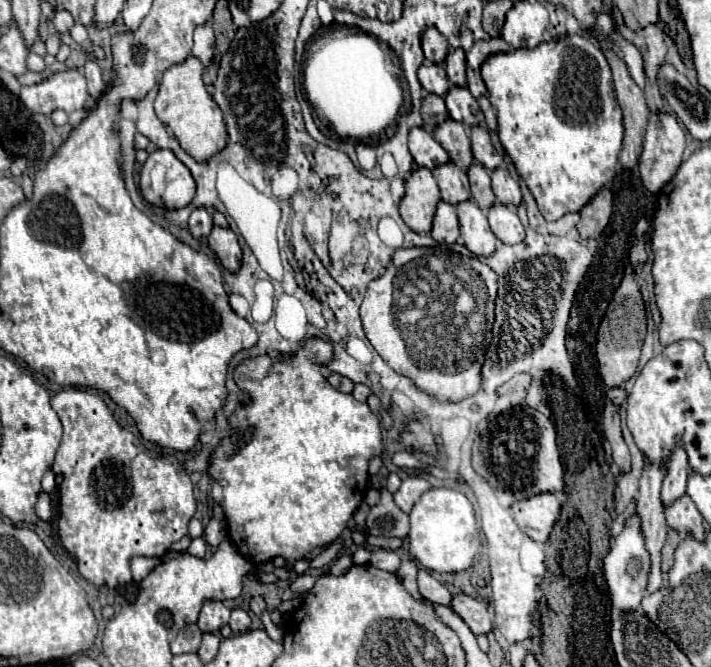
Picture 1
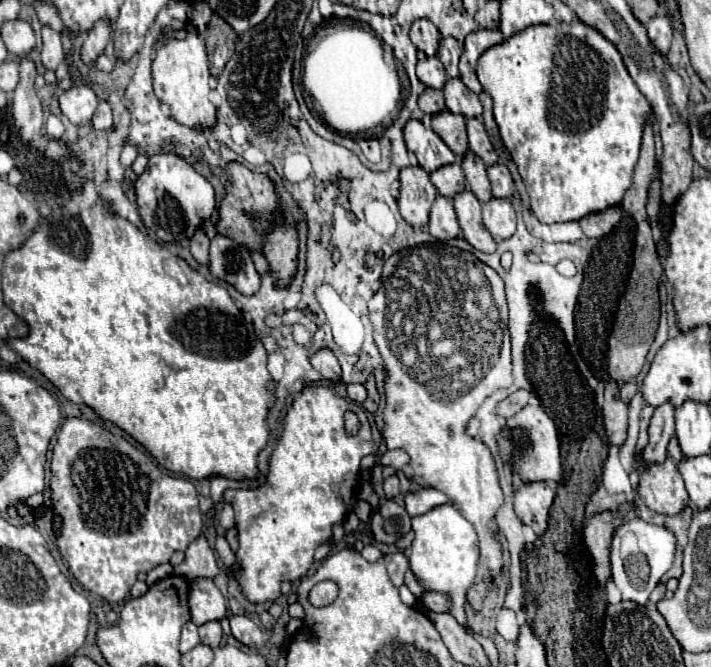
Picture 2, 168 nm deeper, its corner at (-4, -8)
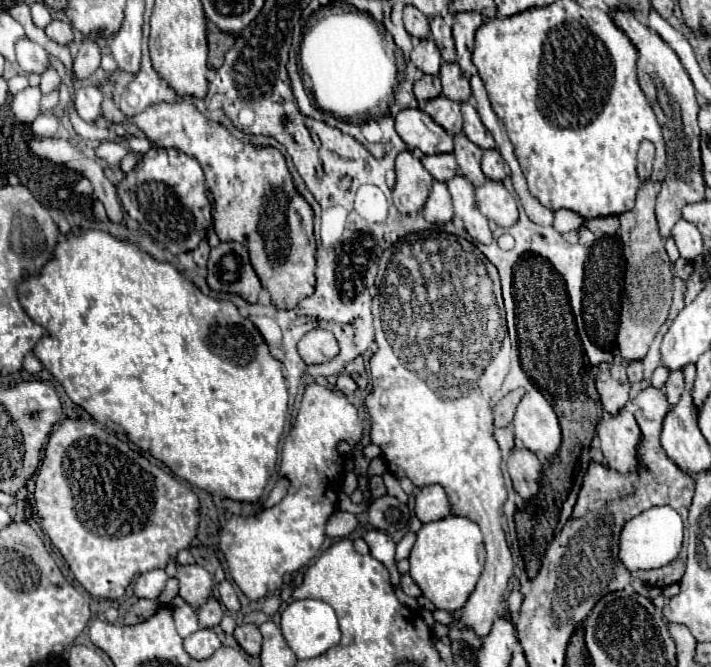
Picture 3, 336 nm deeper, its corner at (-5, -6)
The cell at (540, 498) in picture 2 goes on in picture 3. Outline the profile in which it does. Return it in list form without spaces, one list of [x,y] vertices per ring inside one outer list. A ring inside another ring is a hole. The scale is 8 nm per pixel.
[[[513,447],[509,459],[507,459],[507,469],[513,481],[513,487],[517,493],[527,501],[537,495],[539,489],[539,479],[541,479],[541,459],[531,453],[529,449],[517,449]]]

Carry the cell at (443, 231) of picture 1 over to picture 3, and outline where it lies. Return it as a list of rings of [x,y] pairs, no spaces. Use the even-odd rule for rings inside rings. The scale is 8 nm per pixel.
[[[433,179],[431,193],[427,197],[427,203],[423,205],[423,217],[435,225],[445,225],[447,221],[453,219],[451,195],[449,195],[447,185],[443,181]]]

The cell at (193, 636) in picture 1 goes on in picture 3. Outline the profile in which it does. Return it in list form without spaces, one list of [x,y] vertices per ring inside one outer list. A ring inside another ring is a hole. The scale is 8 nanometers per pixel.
[[[179,595],[169,605],[171,605],[171,611],[175,613],[175,625],[177,625],[177,631],[183,639],[199,629],[195,609],[191,609],[191,605],[187,605]]]

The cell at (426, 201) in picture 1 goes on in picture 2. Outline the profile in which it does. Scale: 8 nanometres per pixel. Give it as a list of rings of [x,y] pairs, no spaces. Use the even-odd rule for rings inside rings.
[[[406,167],[400,171],[400,215],[412,227],[426,227],[430,207],[438,197],[430,175],[422,167]]]

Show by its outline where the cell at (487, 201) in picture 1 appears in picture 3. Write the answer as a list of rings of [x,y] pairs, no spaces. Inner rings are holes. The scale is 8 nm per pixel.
[[[463,133],[453,135],[453,143],[455,143],[453,155],[457,159],[459,173],[463,177],[467,177],[473,185],[483,185],[483,181],[487,179],[483,175],[483,171],[481,171],[481,155],[483,155],[483,149],[477,147],[475,143],[471,143]]]

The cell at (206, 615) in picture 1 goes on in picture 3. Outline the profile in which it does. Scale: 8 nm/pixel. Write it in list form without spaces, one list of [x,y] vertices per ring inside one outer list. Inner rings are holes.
[[[177,557],[165,565],[167,577],[175,577],[179,581],[179,597],[183,597],[191,607],[203,605],[211,597],[213,579],[201,565],[181,565]]]

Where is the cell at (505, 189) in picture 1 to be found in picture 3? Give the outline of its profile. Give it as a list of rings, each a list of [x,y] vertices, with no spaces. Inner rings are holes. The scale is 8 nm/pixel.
[[[485,149],[483,151],[483,159],[481,159],[481,169],[485,173],[485,177],[493,179],[493,181],[503,181],[505,179],[505,161],[499,155],[497,149]]]

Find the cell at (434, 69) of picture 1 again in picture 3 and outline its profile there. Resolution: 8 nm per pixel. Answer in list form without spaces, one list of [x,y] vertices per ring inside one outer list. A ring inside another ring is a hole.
[[[421,39],[415,49],[411,51],[411,61],[415,63],[417,69],[421,69],[427,75],[437,75],[441,67],[441,57],[435,41],[431,39]]]

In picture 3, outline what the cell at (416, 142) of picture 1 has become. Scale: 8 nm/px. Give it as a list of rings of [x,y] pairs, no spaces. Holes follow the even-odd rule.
[[[421,109],[399,111],[395,117],[395,131],[409,149],[421,149],[425,155],[453,151],[453,137]]]

